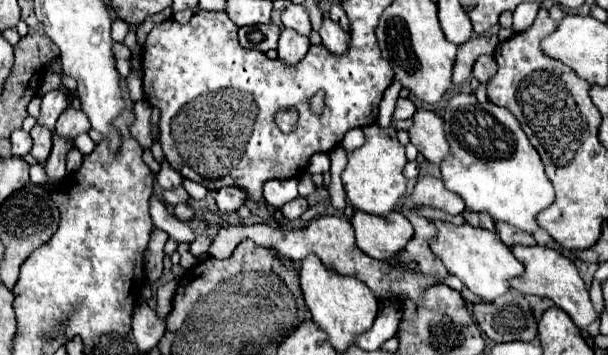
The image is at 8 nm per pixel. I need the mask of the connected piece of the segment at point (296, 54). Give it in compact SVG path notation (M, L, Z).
M283 30L281 32L281 38L279 38L279 48L277 48L277 54L281 58L281 62L285 64L297 64L303 60L303 56L307 54L309 50L309 38L293 32L293 30Z

